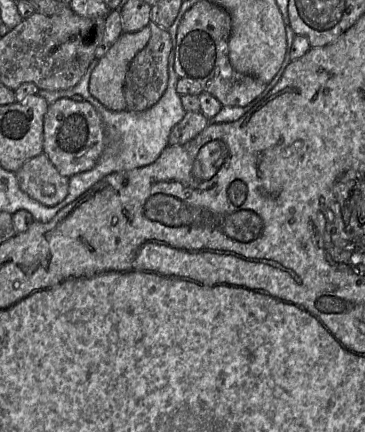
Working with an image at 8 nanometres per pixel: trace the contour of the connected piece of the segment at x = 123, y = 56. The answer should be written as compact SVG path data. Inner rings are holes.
M149 25L137 32L123 32L98 60L88 89L106 108L117 112L126 110L123 92L126 73L134 56L147 45L150 36Z

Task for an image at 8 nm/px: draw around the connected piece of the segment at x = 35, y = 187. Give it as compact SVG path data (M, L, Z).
M44 153L26 161L15 175L20 189L45 206L54 206L67 196L69 179L57 171Z

